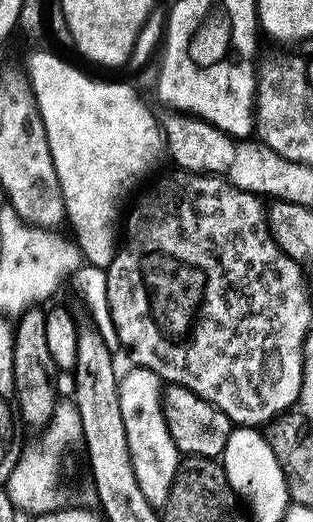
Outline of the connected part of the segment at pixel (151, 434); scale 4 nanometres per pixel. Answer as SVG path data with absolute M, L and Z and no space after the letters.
M146 368L140 369L141 381L137 384L137 392L141 395L141 400L145 403L145 416L137 416L128 421L129 430L129 459L133 461L133 469L135 470L135 478L139 482L139 490L143 490L143 498L147 498L147 502L151 502L154 506L163 506L167 502L167 494L171 490L171 482L177 473L177 465L179 463L179 453L175 442L171 438L171 434L167 430L167 422L165 415L161 413L161 396L159 388L157 392L157 384L159 385L159 377L151 370Z

